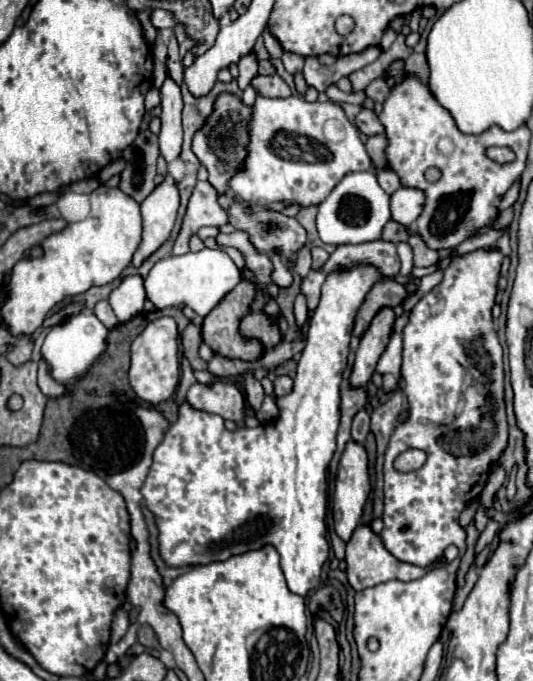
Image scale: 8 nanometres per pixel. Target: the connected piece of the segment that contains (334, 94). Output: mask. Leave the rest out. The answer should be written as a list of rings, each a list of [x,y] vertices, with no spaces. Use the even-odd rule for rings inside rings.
[[[330,86],[328,90],[326,90],[326,94],[328,94],[328,98],[332,100],[332,102],[350,102],[350,104],[358,104],[360,100],[356,100],[356,94],[346,94],[346,92],[342,92],[338,86]]]

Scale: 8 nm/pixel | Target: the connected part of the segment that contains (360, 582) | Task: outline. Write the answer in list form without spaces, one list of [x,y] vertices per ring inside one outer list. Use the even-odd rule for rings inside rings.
[[[358,526],[356,532],[352,534],[350,542],[346,544],[346,576],[348,576],[348,584],[360,592],[368,586],[376,586],[376,584],[382,584],[382,582],[388,582],[388,580],[402,580],[402,582],[410,582],[410,580],[416,580],[420,578],[426,570],[420,568],[420,566],[414,566],[414,564],[406,564],[406,562],[400,562],[396,560],[382,544],[380,536],[372,532],[370,526]]]

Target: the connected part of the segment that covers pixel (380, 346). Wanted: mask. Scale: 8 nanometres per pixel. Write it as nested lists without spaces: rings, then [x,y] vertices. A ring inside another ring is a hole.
[[[392,308],[380,310],[378,316],[372,320],[372,324],[366,330],[366,334],[362,336],[358,352],[356,352],[356,362],[354,362],[354,370],[352,370],[352,378],[350,378],[352,386],[366,386],[370,382],[376,362],[390,340],[392,324],[394,324]]]

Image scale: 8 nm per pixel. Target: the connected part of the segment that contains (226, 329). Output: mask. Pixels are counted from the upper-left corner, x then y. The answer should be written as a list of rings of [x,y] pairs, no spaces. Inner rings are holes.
[[[242,280],[230,294],[226,294],[226,298],[204,318],[202,324],[202,338],[204,342],[220,356],[226,358],[242,358],[242,360],[256,360],[262,356],[262,346],[256,340],[246,340],[238,334],[238,322],[248,314],[248,304],[254,298],[254,284],[248,280]]]

